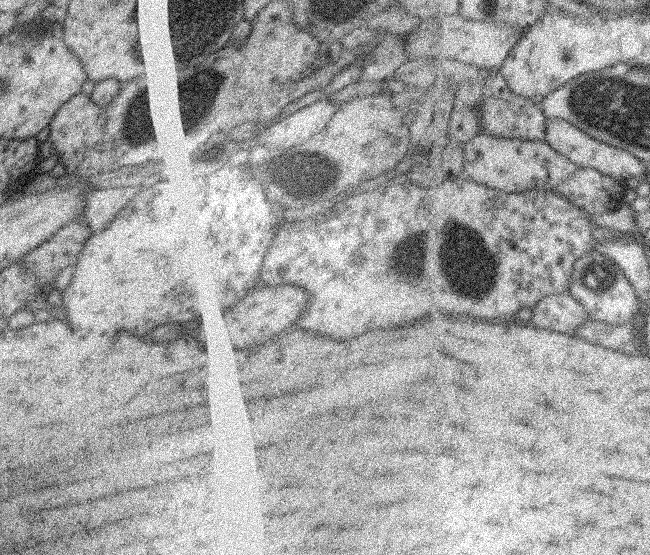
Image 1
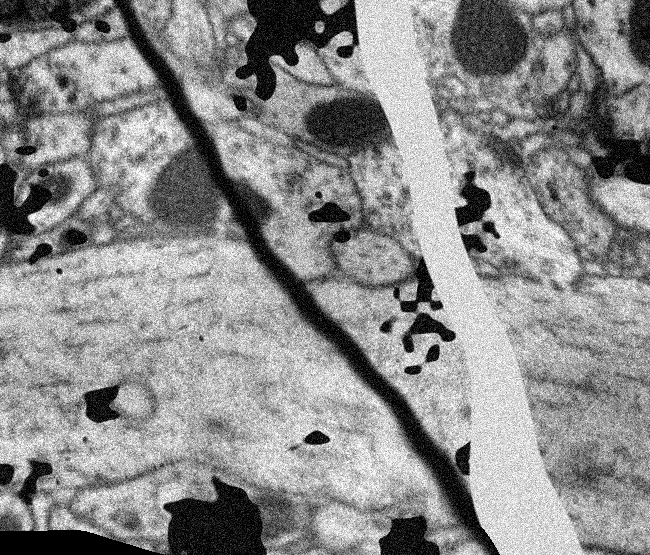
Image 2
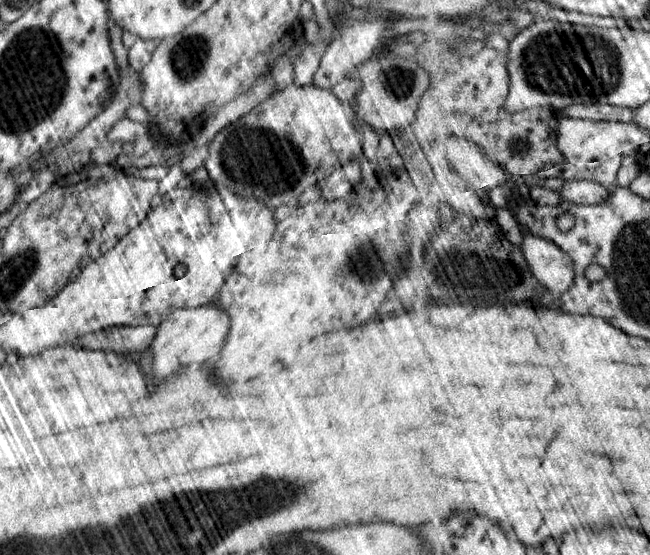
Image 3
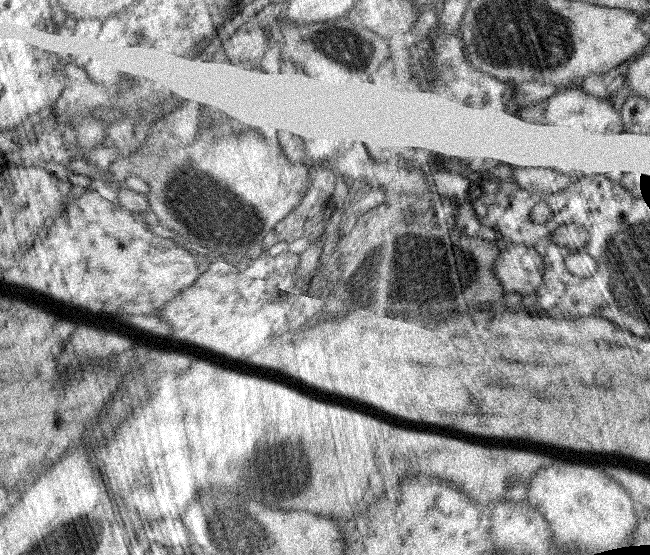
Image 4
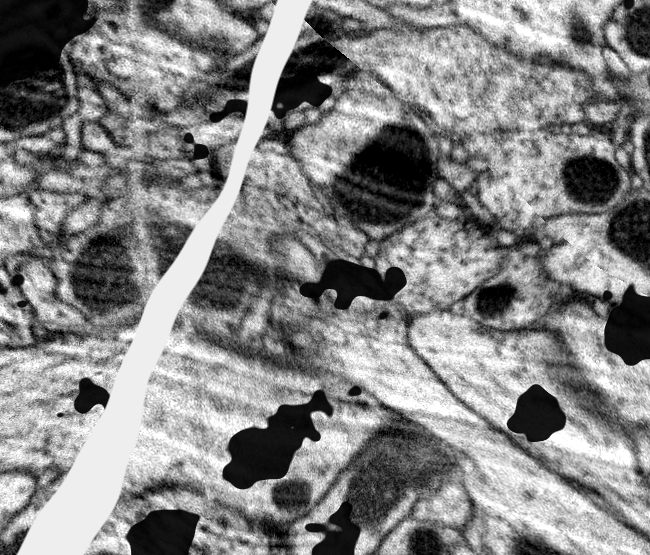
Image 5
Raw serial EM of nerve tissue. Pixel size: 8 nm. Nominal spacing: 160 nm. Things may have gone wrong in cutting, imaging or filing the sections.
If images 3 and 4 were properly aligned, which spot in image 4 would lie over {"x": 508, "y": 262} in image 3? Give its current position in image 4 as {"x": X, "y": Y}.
{"x": 481, "y": 260}

